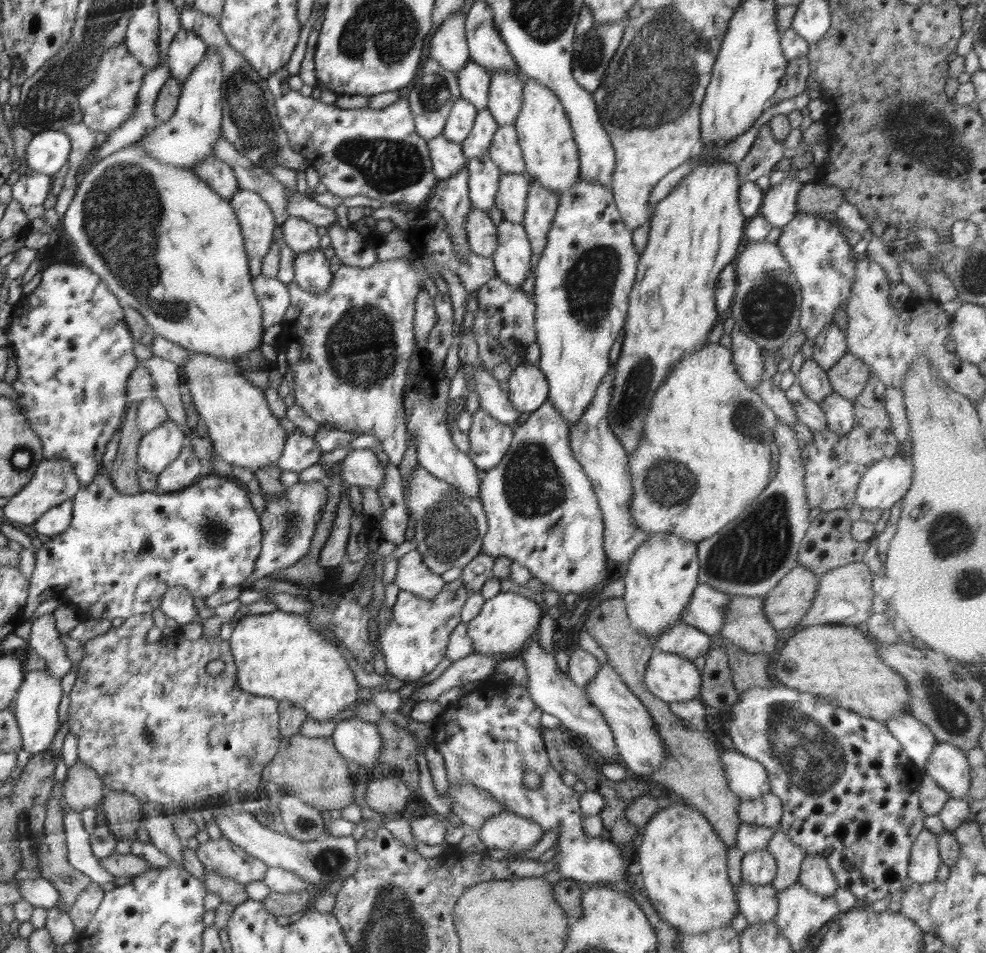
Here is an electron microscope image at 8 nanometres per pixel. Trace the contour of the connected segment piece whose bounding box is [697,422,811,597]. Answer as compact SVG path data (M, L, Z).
M780 422L774 427L773 436L780 452L776 476L750 506L716 535L702 540L697 547L698 582L725 594L767 596L797 566L800 544L811 523L808 518L811 508L804 490L805 466L800 462L795 432Z

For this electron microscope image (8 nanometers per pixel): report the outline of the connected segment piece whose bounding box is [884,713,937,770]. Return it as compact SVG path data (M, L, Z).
M899 714L884 722L888 730L898 739L910 760L918 769L924 769L936 746L933 732L910 714Z

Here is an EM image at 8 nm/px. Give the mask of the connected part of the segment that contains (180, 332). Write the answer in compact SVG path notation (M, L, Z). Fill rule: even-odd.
M143 144L129 145L103 158L86 172L67 209L62 227L73 242L76 258L81 261L80 264L91 268L92 272L99 273L105 281L108 281L108 288L111 288L111 291L119 297L119 302L138 311L157 335L191 352L204 352L220 360L236 363L245 354L261 346L265 331L262 326L261 304L252 286L253 278L250 276L249 260L239 221L229 201L224 200L215 190L212 190L208 183L200 180L192 168L164 164L162 160L150 157L150 152L147 152L147 148L143 148ZM158 276L168 276L168 282L158 280Z

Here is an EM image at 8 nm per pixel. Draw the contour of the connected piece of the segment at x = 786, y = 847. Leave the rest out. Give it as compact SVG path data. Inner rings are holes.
M779 827L770 839L767 851L776 859L777 873L772 879L771 885L776 889L777 893L799 882L802 861L805 859L806 854Z

